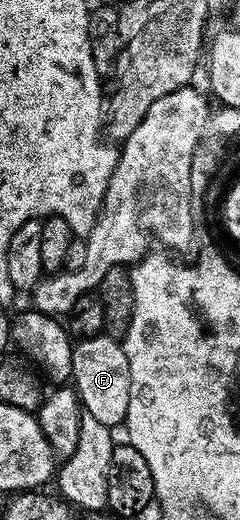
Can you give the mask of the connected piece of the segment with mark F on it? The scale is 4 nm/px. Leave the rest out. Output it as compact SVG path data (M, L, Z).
M106 334L79 340L73 347L71 380L86 415L97 418L97 422L112 430L126 421L129 410L129 358L125 358L120 341Z

